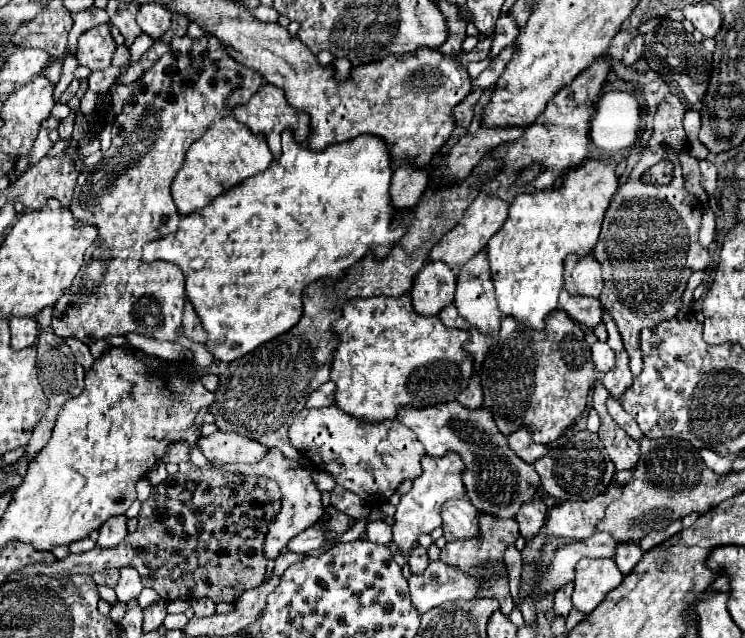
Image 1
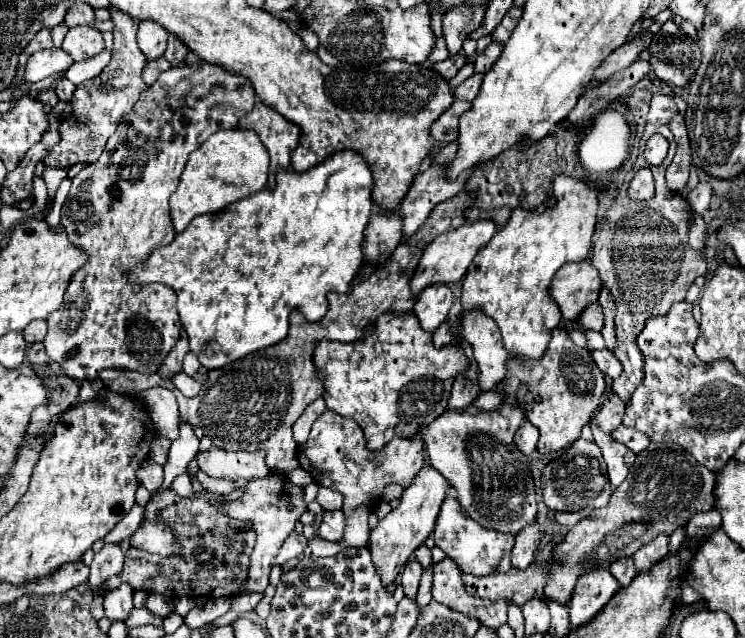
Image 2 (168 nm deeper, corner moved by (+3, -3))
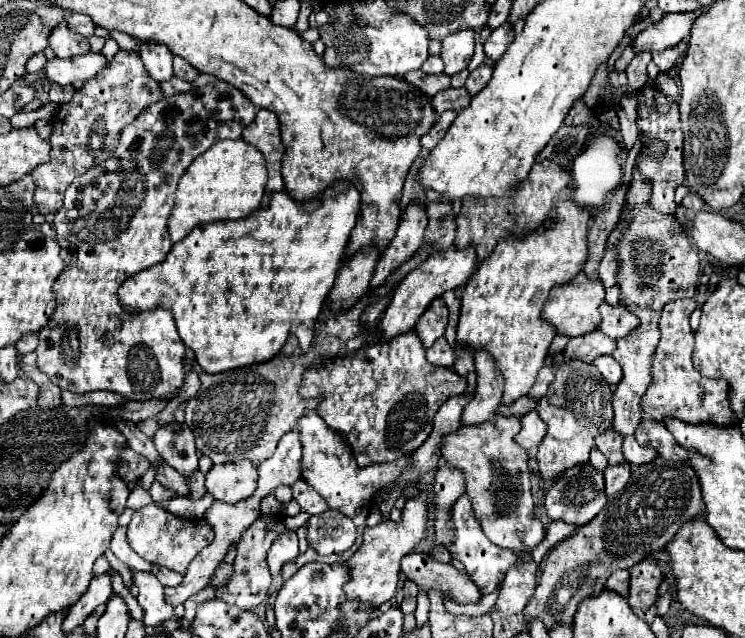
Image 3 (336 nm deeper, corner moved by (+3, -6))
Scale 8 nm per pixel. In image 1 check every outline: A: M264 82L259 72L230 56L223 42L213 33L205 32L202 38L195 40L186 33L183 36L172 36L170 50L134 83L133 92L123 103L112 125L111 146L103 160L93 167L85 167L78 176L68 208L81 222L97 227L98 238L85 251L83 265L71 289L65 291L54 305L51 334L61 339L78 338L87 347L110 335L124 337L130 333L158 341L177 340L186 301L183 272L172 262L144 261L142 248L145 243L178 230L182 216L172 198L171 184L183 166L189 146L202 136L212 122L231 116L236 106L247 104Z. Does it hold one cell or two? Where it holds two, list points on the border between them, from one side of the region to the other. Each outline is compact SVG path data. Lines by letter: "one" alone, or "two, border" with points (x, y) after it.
A: one

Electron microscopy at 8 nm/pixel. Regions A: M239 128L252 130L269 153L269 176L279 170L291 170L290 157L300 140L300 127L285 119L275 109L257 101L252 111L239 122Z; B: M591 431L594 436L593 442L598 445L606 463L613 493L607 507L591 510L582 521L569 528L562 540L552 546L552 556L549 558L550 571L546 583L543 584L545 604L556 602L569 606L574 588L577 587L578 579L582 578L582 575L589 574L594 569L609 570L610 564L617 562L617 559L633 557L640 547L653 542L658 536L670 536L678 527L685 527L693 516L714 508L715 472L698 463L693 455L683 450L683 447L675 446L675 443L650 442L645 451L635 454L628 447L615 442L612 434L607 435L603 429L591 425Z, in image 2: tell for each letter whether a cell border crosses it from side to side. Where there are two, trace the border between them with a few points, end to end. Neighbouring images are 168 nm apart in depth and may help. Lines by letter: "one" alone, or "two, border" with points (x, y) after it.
A: one
B: two, border (636, 454), (625, 479), (613, 490)

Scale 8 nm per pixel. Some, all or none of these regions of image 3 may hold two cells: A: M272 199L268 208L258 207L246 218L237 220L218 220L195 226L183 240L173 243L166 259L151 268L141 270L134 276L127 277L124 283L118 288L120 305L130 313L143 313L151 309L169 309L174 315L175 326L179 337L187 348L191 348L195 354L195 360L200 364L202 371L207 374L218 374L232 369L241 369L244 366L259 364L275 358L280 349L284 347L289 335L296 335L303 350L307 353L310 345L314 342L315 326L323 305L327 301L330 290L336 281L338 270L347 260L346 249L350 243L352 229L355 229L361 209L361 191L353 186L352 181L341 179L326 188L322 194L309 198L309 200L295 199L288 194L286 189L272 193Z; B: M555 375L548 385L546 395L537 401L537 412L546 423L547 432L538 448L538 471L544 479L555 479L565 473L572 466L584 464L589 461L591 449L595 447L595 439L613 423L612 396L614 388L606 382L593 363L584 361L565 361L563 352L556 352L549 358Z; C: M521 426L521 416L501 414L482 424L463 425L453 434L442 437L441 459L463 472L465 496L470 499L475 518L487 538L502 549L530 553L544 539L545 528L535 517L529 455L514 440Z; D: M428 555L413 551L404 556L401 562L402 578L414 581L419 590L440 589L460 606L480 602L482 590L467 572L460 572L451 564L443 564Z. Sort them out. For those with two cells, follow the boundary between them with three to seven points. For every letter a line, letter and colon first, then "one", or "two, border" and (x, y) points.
A: one
B: one
C: one
D: one

